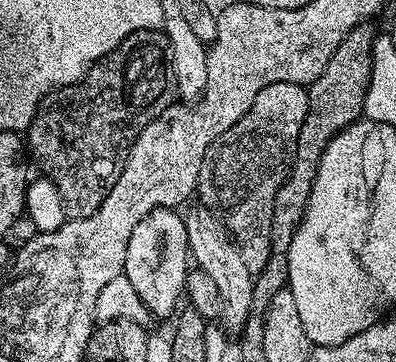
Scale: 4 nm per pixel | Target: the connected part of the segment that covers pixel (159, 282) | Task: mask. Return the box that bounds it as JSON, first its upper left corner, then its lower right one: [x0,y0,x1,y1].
[124,209,189,318]

